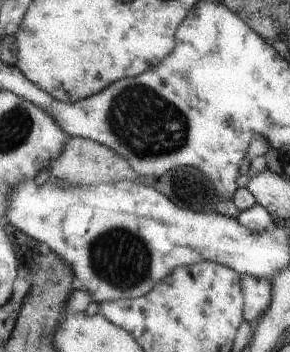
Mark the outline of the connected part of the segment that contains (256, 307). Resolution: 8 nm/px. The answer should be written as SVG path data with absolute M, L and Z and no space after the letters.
M245 274L245 320L252 325L265 314L271 304L271 280Z

